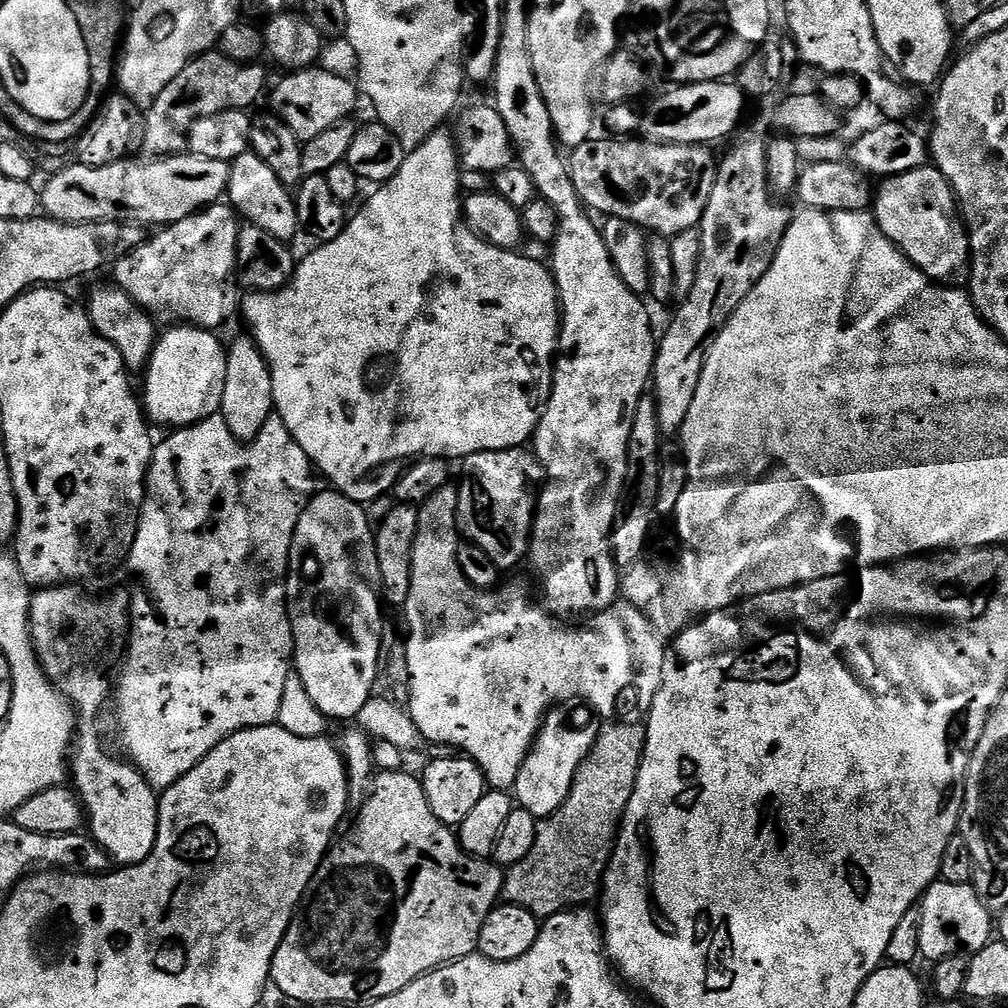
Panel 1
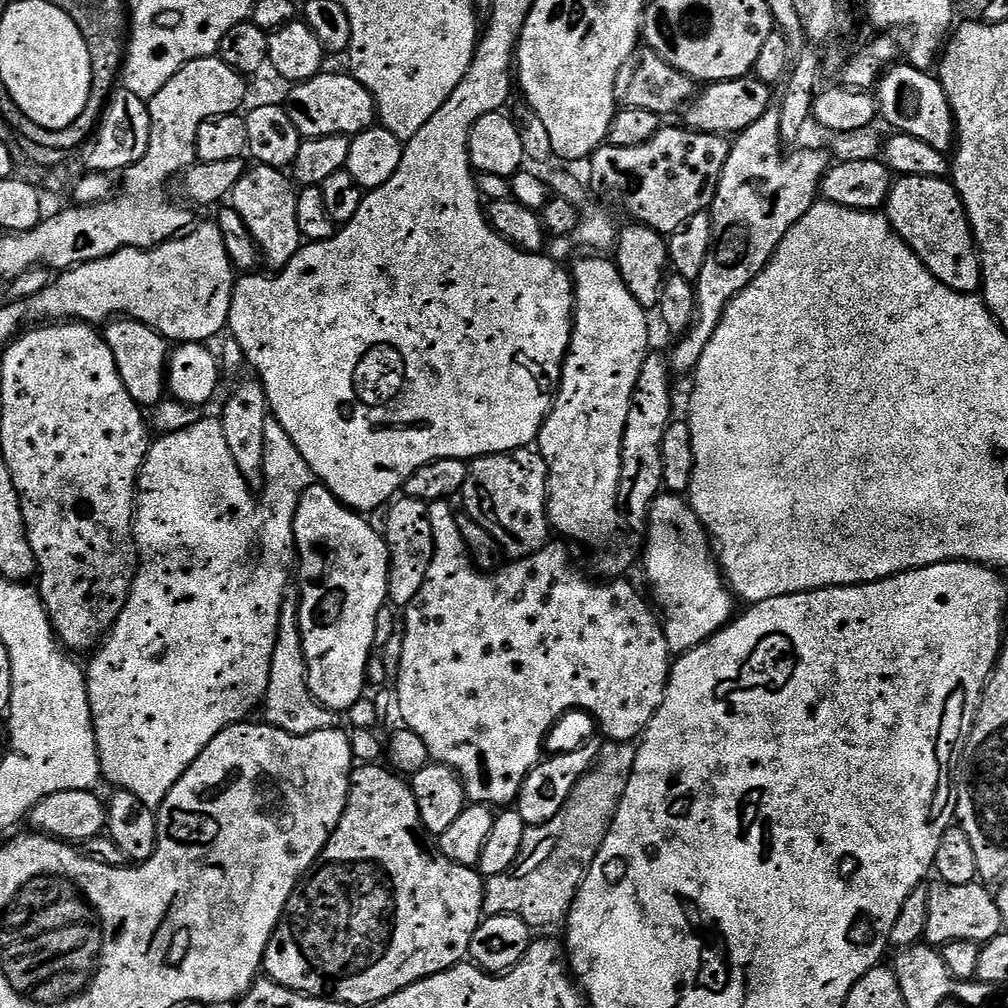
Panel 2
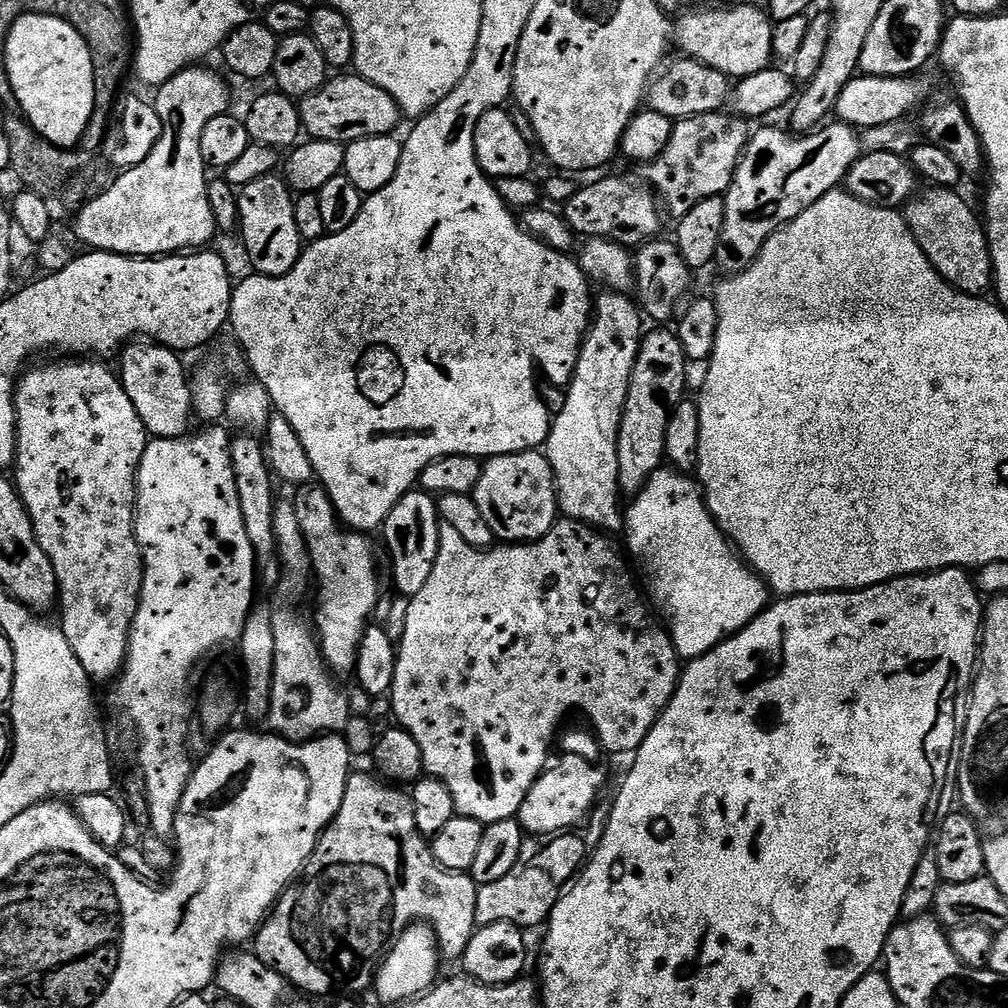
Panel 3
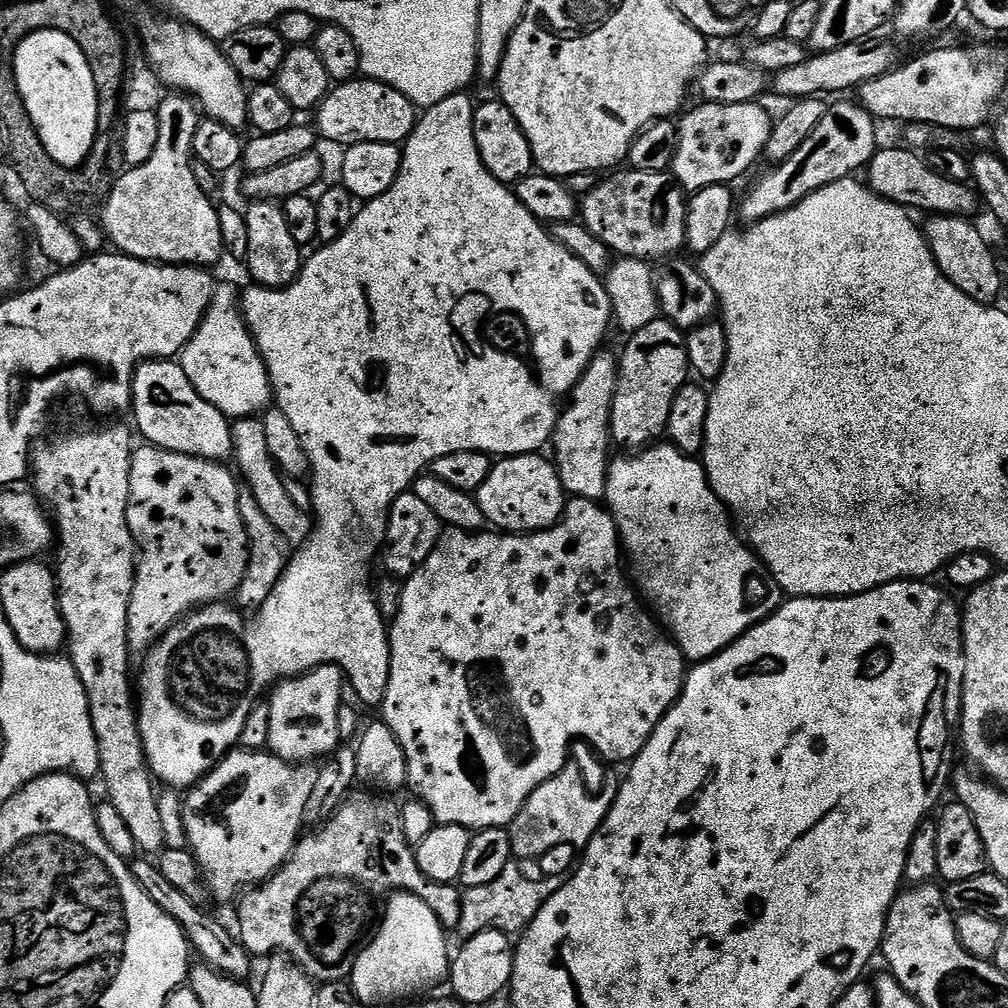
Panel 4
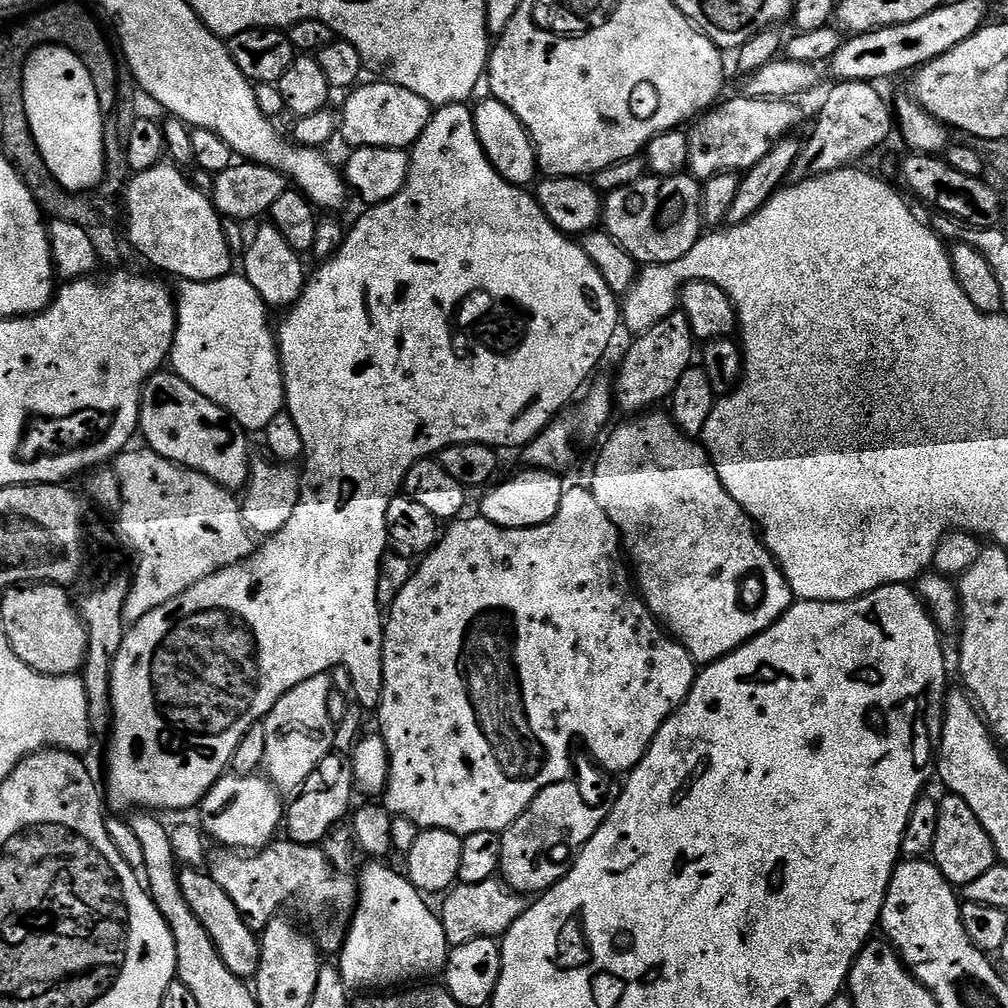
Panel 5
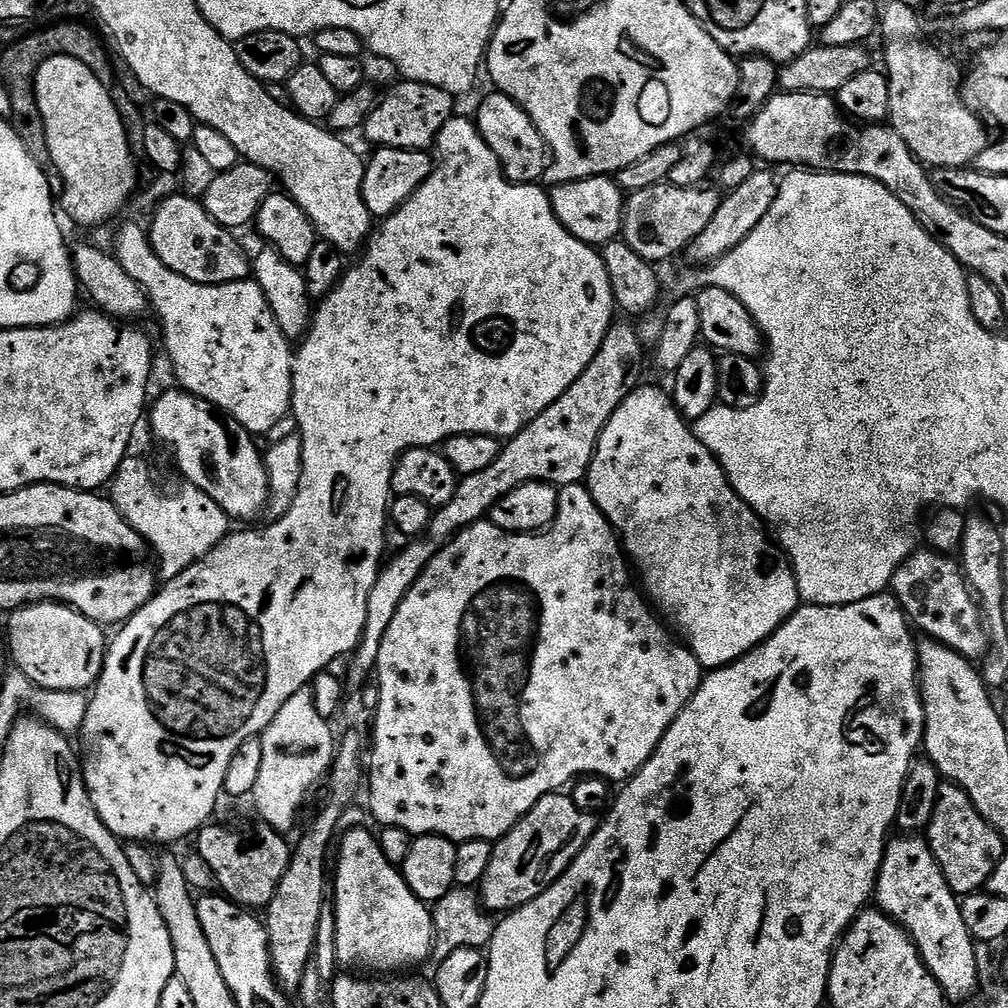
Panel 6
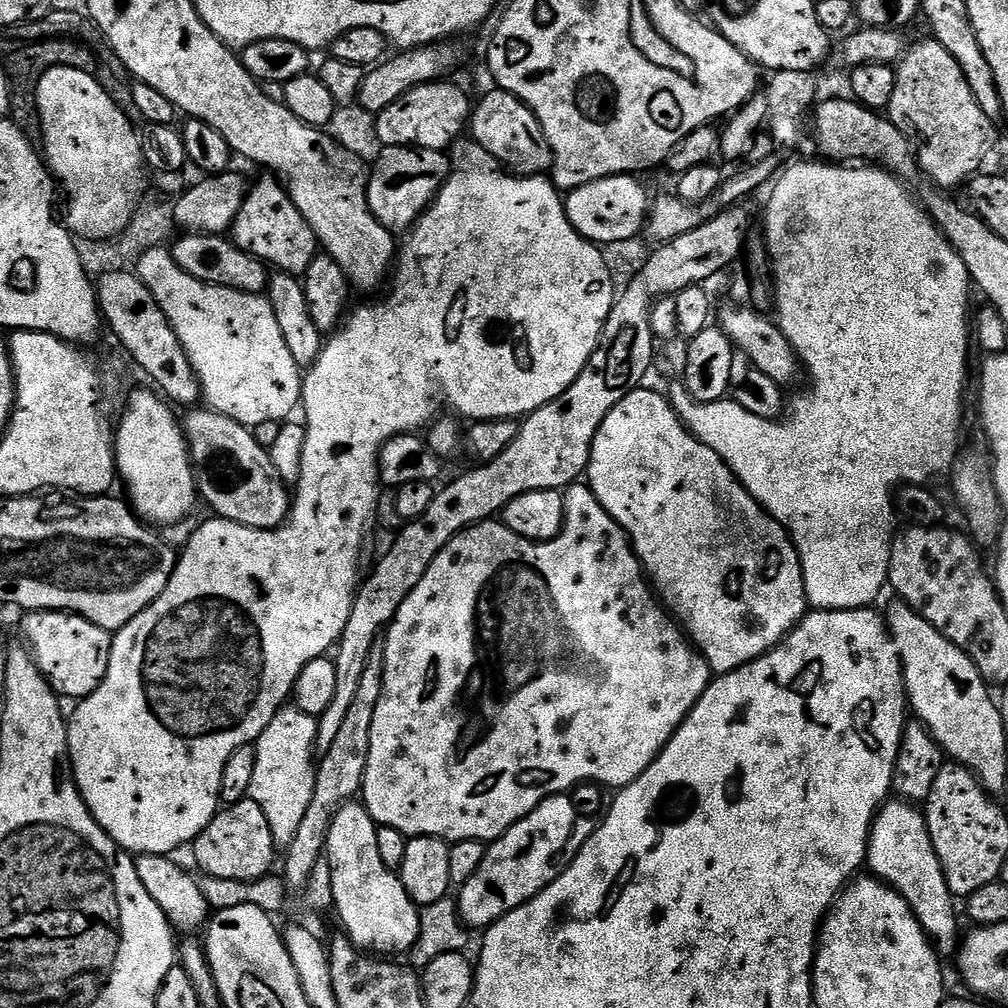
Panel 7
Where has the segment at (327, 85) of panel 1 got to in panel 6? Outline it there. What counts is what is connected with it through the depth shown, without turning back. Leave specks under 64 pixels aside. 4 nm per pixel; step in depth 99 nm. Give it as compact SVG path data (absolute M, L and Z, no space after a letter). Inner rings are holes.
M404 80L397 88L392 88L388 93L381 95L376 101L376 107L369 114L367 120L362 125L362 132L368 135L368 140L372 146L382 148L406 148L409 150L428 150L435 145L438 134L442 126L451 120L457 111L457 101L449 92L442 90L438 86L422 84L419 80Z

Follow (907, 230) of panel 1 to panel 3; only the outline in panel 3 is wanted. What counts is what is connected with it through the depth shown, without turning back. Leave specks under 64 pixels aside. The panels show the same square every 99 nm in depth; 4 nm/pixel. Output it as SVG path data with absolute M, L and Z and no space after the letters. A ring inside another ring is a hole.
M925 187L919 194L912 197L902 209L905 222L910 226L910 234L914 234L914 242L922 246L922 254L930 258L934 270L947 284L952 284L959 292L965 292L971 296L983 297L984 292L993 287L992 283L992 259L988 249L988 236L984 233L981 217L959 196L959 191L951 188Z

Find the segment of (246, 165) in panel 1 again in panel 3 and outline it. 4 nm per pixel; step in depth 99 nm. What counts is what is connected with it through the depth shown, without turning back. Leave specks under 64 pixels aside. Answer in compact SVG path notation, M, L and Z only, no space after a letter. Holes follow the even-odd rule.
M273 174L245 184L239 191L237 204L240 216L238 226L253 266L251 269L259 276L285 276L297 264L304 249L304 241L294 221L295 197L287 181Z

